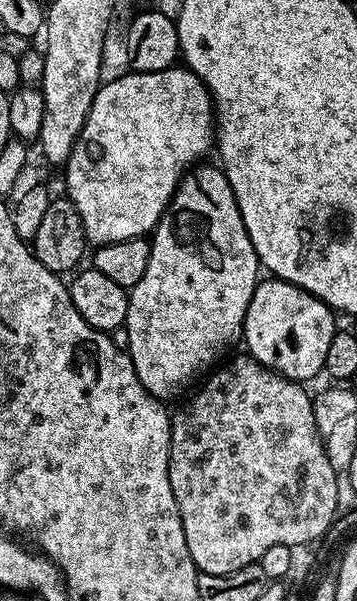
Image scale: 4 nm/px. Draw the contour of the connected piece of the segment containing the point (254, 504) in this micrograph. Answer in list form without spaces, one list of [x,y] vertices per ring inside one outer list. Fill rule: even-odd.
[[[242,355],[234,361],[226,360],[220,367],[214,368],[208,374],[209,382],[171,417],[169,430],[169,478],[171,491],[175,495],[175,503],[179,507],[179,515],[183,523],[183,535],[187,539],[187,551],[191,551],[191,559],[195,567],[207,575],[227,575],[231,571],[239,571],[248,565],[256,565],[271,551],[271,547],[308,545],[316,543],[337,517],[336,513],[336,475],[331,467],[331,459],[327,459],[327,451],[317,434],[313,397],[304,384],[291,381],[287,377],[259,364],[255,358]]]

